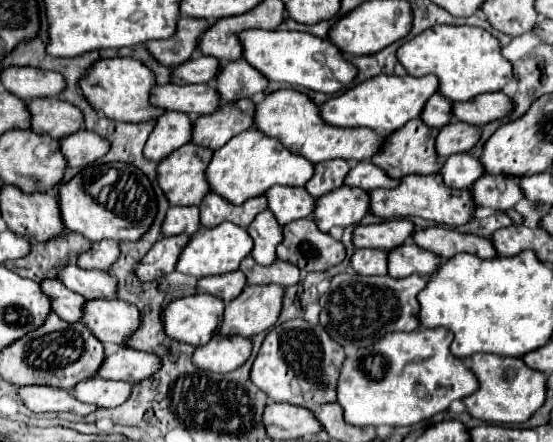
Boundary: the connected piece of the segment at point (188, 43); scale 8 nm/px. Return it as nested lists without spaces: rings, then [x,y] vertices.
[[[182,16],[178,20],[178,32],[170,40],[158,40],[146,44],[150,54],[164,66],[180,66],[190,60],[198,48],[200,36],[210,28],[208,20]]]

